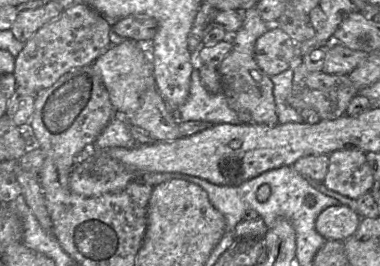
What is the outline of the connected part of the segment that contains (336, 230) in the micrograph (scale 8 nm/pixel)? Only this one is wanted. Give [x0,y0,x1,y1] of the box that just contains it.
[315,206,361,242]

